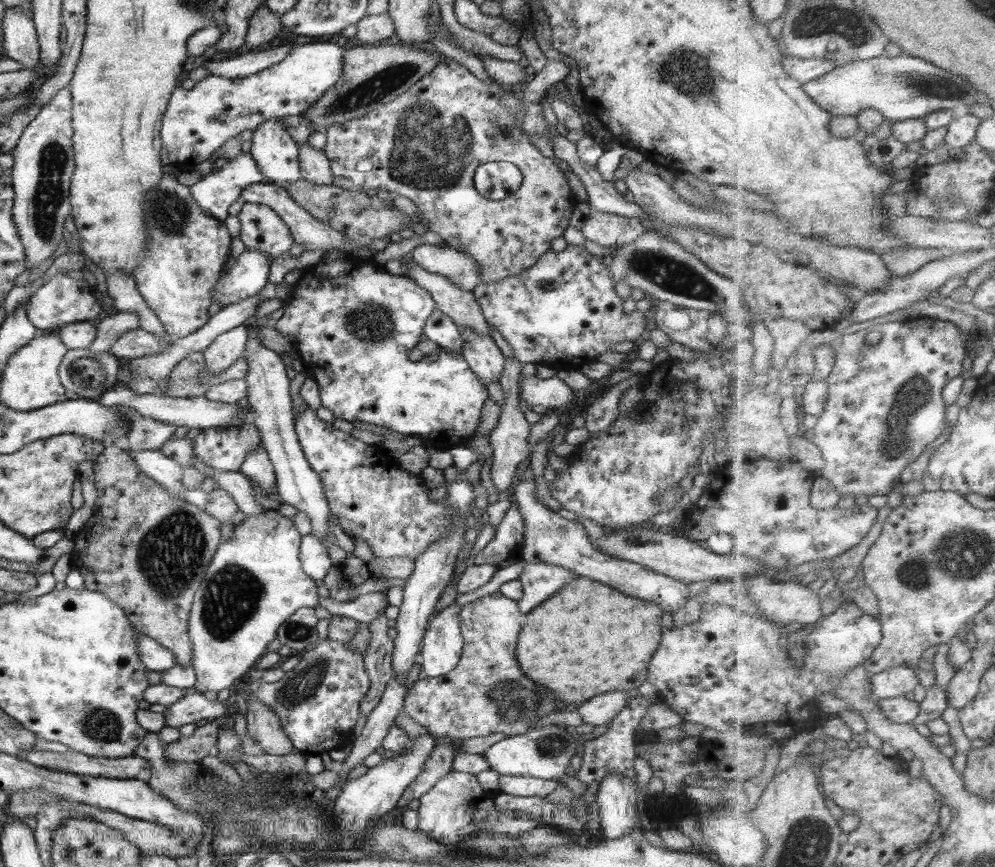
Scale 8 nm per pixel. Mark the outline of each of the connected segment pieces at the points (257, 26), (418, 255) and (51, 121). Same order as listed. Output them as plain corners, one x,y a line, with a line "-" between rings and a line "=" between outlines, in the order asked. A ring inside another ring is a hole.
262,4
250,17
245,44
254,50
264,42
274,40
282,27
280,17
=
422,244
415,247
409,255
424,270
446,276
462,290
472,292
482,282
476,259
450,246
=
69,88
54,94
40,113
26,126
14,155
14,166
9,170
14,189
12,215
20,241
26,251
26,270
48,259
63,240
62,229
71,212
69,188
74,172
72,96

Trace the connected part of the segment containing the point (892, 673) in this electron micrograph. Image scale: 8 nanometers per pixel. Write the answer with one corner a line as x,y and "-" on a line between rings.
906,665
893,666
874,675
873,683
875,695
880,699
898,698
914,692
920,686
920,676

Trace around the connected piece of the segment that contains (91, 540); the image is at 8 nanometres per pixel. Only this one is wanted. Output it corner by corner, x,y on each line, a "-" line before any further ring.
120,443
107,444
100,453
100,456
92,461
92,463
94,472
92,476
94,477
96,490
98,490
98,512
94,513
87,523
79,531
75,532
72,538
75,542
74,550
69,555
72,562
72,569
78,569
82,574
85,583
84,588
89,589
91,592
100,592
103,596
110,598
119,608
122,608
123,611
126,612
126,615
128,615
128,621
135,630
138,630
142,635
152,638
161,646
172,651
172,653
174,653
174,659
176,659
176,664
192,664
194,648
192,648
188,635
188,620
195,593
199,590
200,582
202,582
202,578
204,578
204,572
208,569
210,561
212,561
212,558
216,554
216,549
218,549
218,545
220,545
220,538
222,538
222,534
220,533
221,522
213,516
210,516
204,509
186,501
183,496
168,493
168,491
164,489
164,486
158,484
152,477
149,477
140,470
140,466
134,462
134,458
132,458

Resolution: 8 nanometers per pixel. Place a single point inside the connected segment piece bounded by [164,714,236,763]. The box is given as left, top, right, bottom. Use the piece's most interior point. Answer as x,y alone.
202,743

